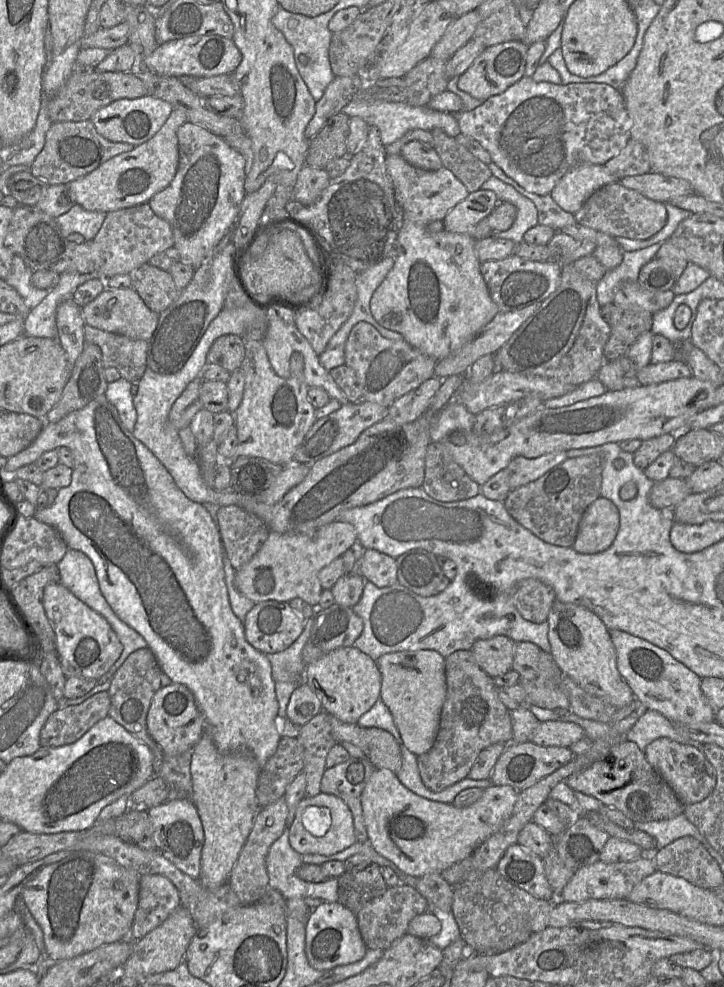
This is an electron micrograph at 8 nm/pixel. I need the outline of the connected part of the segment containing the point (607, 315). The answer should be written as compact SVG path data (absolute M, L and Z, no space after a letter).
M613 302L600 307L603 319L610 326L603 356L612 361L623 356L634 341L652 328L652 314L642 309L623 309Z

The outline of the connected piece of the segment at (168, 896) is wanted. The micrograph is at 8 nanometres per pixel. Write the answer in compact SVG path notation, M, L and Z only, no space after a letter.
M160 874L141 876L138 908L131 929L132 939L142 939L180 905L180 893L167 877Z

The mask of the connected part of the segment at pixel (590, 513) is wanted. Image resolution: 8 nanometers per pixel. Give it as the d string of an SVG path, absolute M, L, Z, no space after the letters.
M599 496L583 513L572 549L582 554L607 550L615 540L619 523L617 507Z

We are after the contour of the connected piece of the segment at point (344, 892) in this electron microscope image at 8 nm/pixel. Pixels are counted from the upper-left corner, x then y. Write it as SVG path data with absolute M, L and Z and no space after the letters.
M372 863L361 871L346 871L338 878L338 902L356 915L367 902L384 894L387 888L380 866Z

